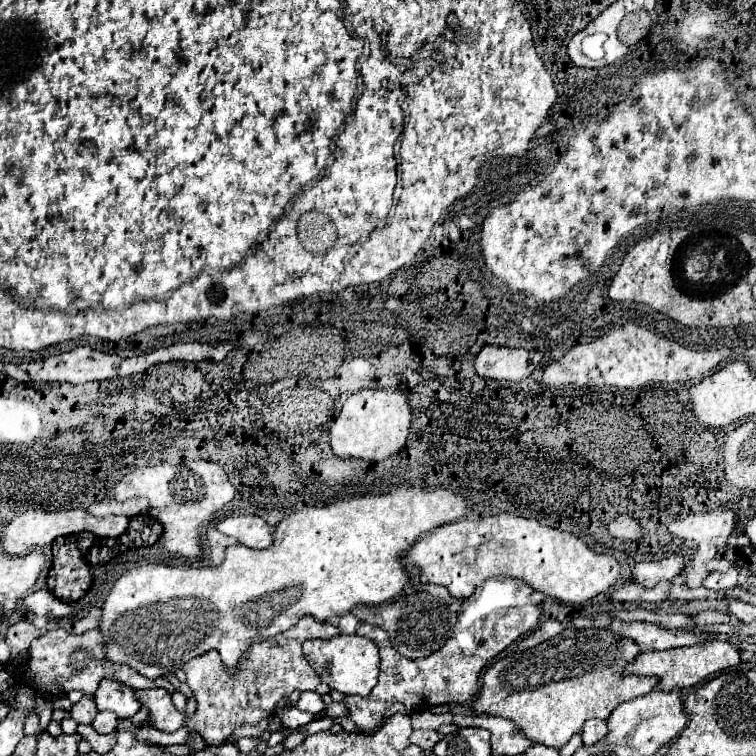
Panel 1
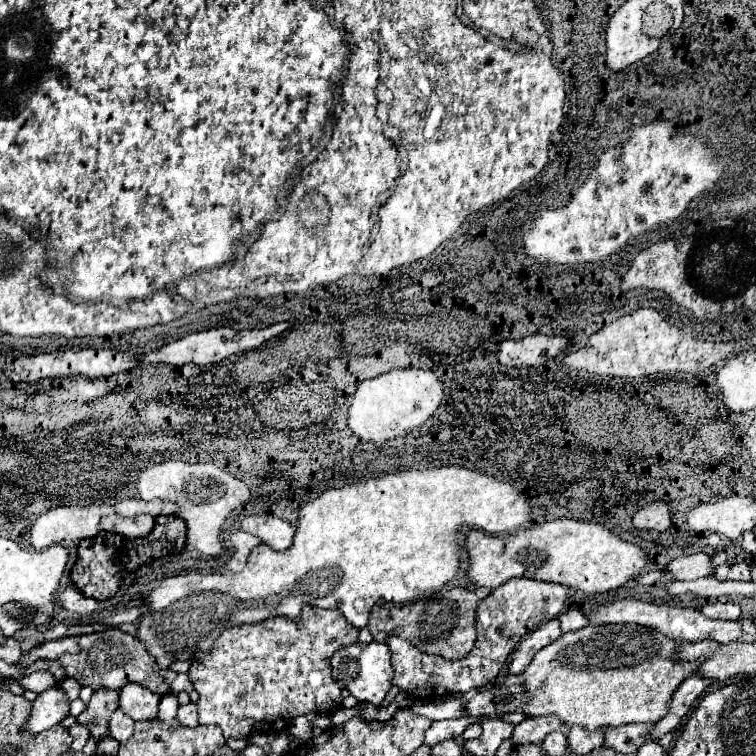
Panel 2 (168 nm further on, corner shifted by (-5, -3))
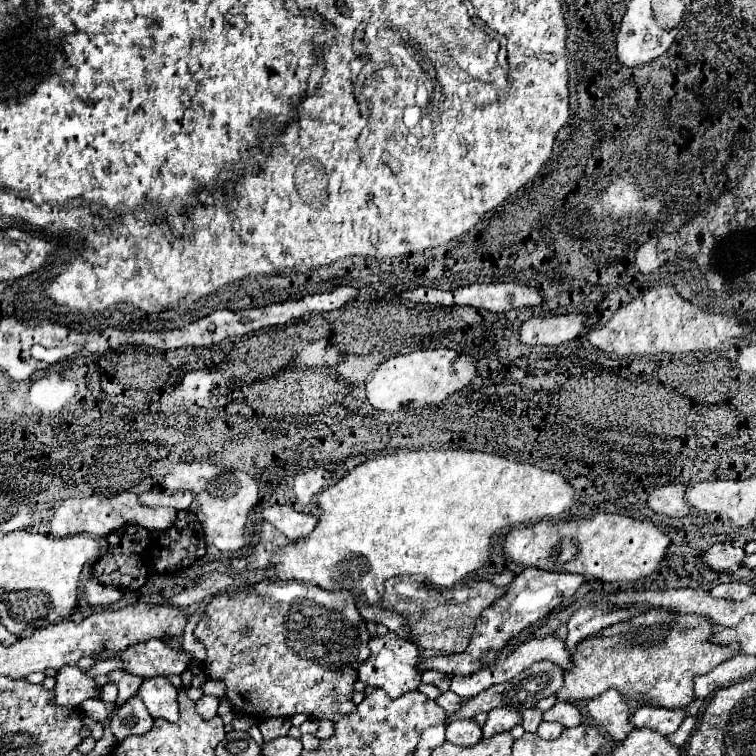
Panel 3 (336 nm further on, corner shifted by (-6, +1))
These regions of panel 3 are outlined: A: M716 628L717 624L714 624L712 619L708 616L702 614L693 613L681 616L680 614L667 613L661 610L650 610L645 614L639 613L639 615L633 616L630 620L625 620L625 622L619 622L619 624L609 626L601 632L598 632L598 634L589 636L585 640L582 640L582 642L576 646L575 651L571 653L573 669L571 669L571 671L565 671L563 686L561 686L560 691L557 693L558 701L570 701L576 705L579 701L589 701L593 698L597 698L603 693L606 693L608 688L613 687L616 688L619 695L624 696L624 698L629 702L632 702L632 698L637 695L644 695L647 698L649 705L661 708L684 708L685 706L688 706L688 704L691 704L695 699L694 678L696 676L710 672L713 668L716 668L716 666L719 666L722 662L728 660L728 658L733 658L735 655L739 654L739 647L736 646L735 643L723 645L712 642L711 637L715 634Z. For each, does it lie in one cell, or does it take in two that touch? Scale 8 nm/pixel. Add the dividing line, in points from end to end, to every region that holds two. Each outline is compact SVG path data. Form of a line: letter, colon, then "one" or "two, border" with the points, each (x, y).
A: one

